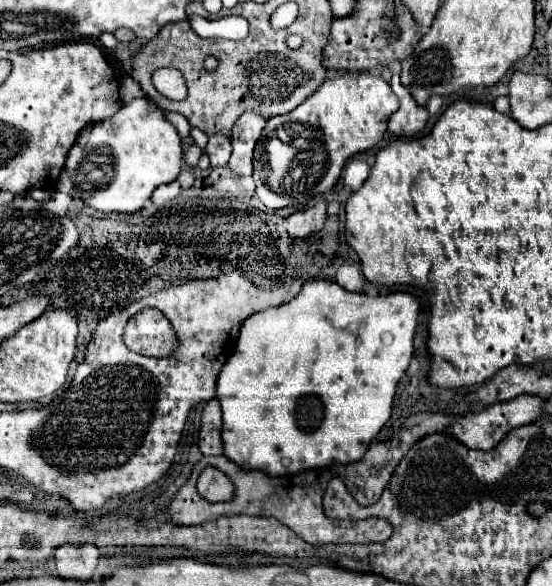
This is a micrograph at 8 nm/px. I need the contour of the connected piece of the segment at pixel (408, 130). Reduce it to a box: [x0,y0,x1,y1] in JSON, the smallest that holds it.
[388,74,428,136]

